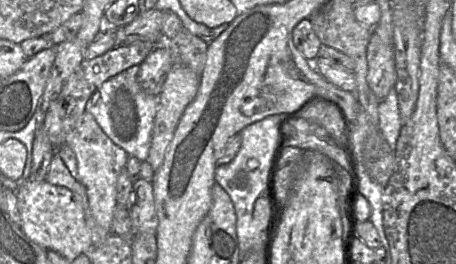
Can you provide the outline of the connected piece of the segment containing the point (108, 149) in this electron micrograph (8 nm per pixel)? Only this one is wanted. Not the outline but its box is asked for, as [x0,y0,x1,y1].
[65,112,128,232]

